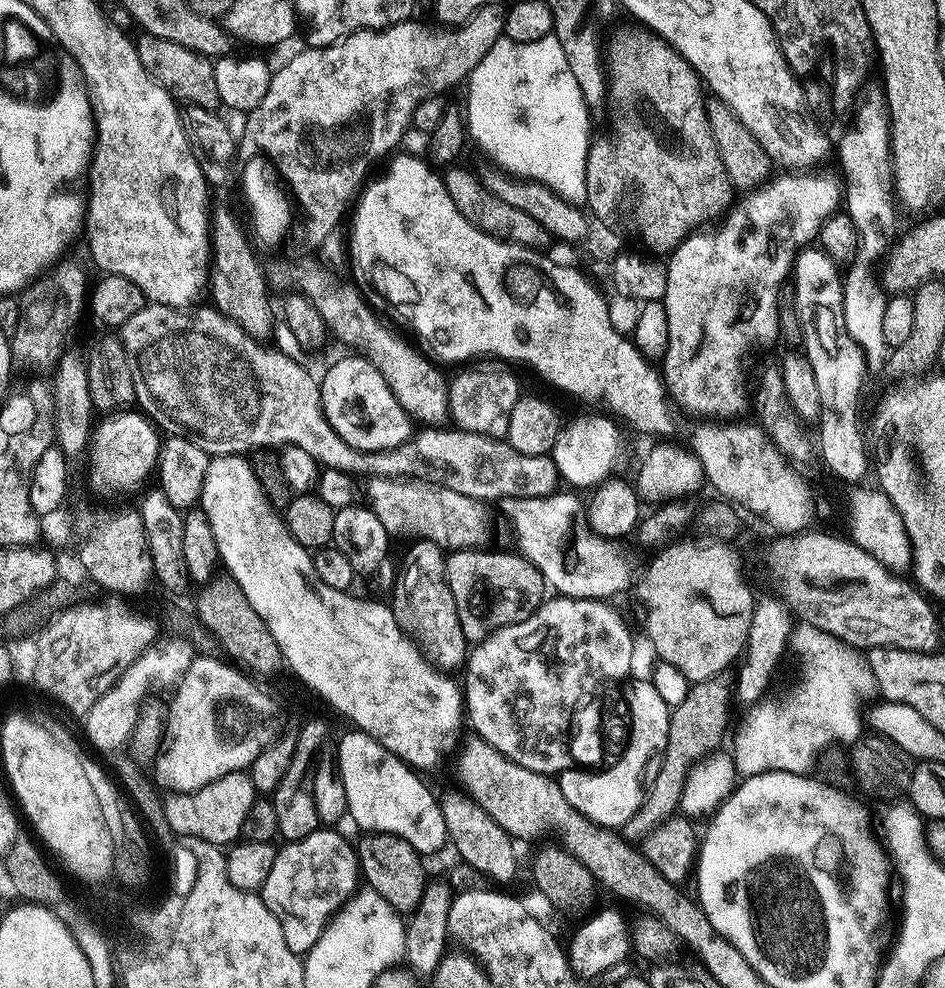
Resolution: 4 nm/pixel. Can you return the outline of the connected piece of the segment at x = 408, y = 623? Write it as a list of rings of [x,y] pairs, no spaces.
[[[423,538],[415,543],[408,552],[408,565],[392,592],[392,613],[400,627],[420,645],[433,664],[444,670],[459,669],[470,651],[470,641],[462,630],[458,606],[454,606],[454,594],[448,585],[445,549],[435,541]]]

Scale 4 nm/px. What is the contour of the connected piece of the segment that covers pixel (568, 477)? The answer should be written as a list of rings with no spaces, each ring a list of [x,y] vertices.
[[[584,414],[572,419],[570,422],[565,421],[560,427],[558,438],[555,439],[555,444],[550,453],[552,461],[555,462],[555,468],[559,470],[561,479],[566,484],[568,482],[570,484],[568,486],[573,489],[595,489],[608,480],[613,475],[612,470],[616,469],[620,464],[622,458],[621,425],[613,417],[606,414],[603,415],[604,416],[598,414]]]

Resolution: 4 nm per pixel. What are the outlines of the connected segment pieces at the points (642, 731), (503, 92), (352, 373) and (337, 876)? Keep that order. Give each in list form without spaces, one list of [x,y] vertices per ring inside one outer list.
[[[651,679],[638,681],[634,690],[629,692],[628,700],[632,703],[632,729],[628,732],[628,745],[617,758],[616,764],[610,765],[605,772],[573,766],[558,776],[562,794],[566,802],[574,806],[574,810],[578,810],[587,820],[593,820],[600,827],[613,830],[622,829],[643,803],[646,795],[644,771],[652,759],[655,761],[664,755],[670,730],[670,704],[662,700]]]
[[[555,34],[546,38],[538,38],[538,42],[514,42],[507,38],[502,38],[486,50],[486,58],[474,66],[472,75],[466,81],[468,87],[468,110],[466,108],[466,132],[472,136],[493,156],[495,163],[503,171],[517,177],[529,180],[538,180],[541,184],[548,185],[552,191],[559,193],[564,200],[571,201],[572,204],[580,206],[586,201],[586,162],[588,161],[588,150],[590,139],[588,140],[588,115],[590,109],[588,103],[582,98],[582,90],[574,78],[574,73],[570,71],[570,62],[566,62],[566,50],[562,50],[562,42],[558,42]]]
[[[348,354],[330,365],[319,381],[322,410],[332,429],[357,452],[389,452],[407,444],[414,424],[376,367],[359,354]]]
[[[317,830],[301,840],[287,841],[283,846],[285,848],[281,847],[277,851],[274,866],[270,866],[270,874],[258,895],[281,924],[282,935],[286,938],[290,950],[297,954],[307,954],[314,942],[318,942],[318,938],[324,933],[329,920],[343,908],[349,896],[357,891],[356,883],[361,883],[362,880],[360,862],[353,841],[339,836],[336,830]]]

